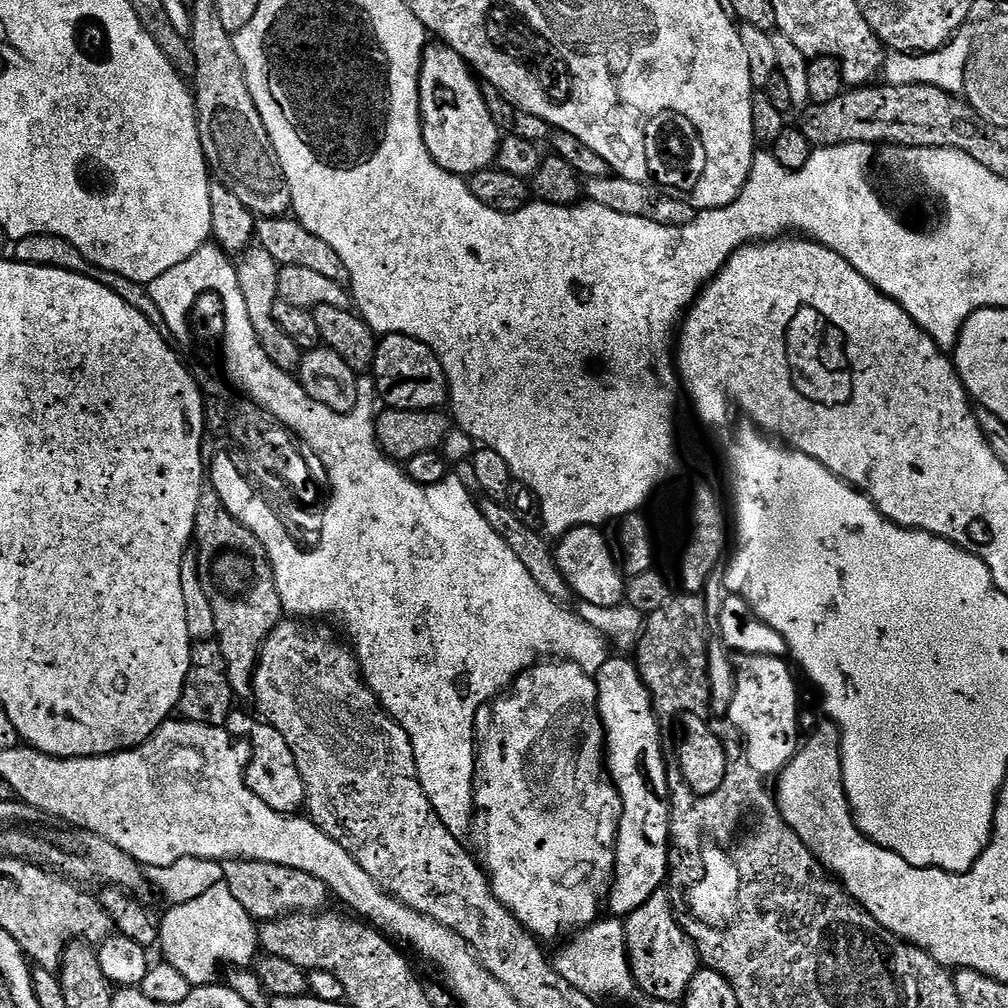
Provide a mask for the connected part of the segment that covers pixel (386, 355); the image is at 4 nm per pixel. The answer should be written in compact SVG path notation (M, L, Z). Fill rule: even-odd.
M390 334L383 337L377 343L376 357L371 366L371 371L376 372L374 375L374 388L377 393L384 395L384 404L390 408L398 410L418 410L419 412L430 412L440 410L449 403L448 379L444 373L442 362L436 357L436 353L430 350L430 346L426 346L422 342L418 342L409 336L402 334Z

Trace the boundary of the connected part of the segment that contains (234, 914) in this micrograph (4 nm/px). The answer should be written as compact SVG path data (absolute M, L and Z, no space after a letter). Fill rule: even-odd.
M224 883L206 890L199 898L191 899L190 902L169 907L162 922L159 921L159 949L162 948L163 961L174 966L176 970L193 987L204 987L213 983L219 976L220 966L248 968L253 965L259 951L259 929L248 911L239 905L238 898L231 893L230 888Z

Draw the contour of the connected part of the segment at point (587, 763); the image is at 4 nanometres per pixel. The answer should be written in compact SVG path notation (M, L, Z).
M544 658L527 668L517 680L513 680L512 687L507 689L491 708L492 721L488 724L484 744L482 736L482 743L478 748L478 783L474 801L474 840L480 843L481 848L478 856L484 871L491 879L494 894L518 918L518 922L522 922L525 930L541 942L556 939L559 941L563 932L571 933L573 930L597 923L601 915L600 908L602 912L602 905L612 891L612 875L616 872L616 834L622 809L618 790L606 771L604 723L600 721L596 682L583 668L563 658Z

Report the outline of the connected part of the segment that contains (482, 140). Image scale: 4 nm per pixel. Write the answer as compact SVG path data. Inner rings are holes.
M443 42L429 43L420 63L420 125L426 150L430 150L430 158L434 158L434 162L438 162L442 170L453 172L455 176L471 178L474 173L495 165L502 133L486 106L481 81L469 68L462 54L458 54L449 44Z

